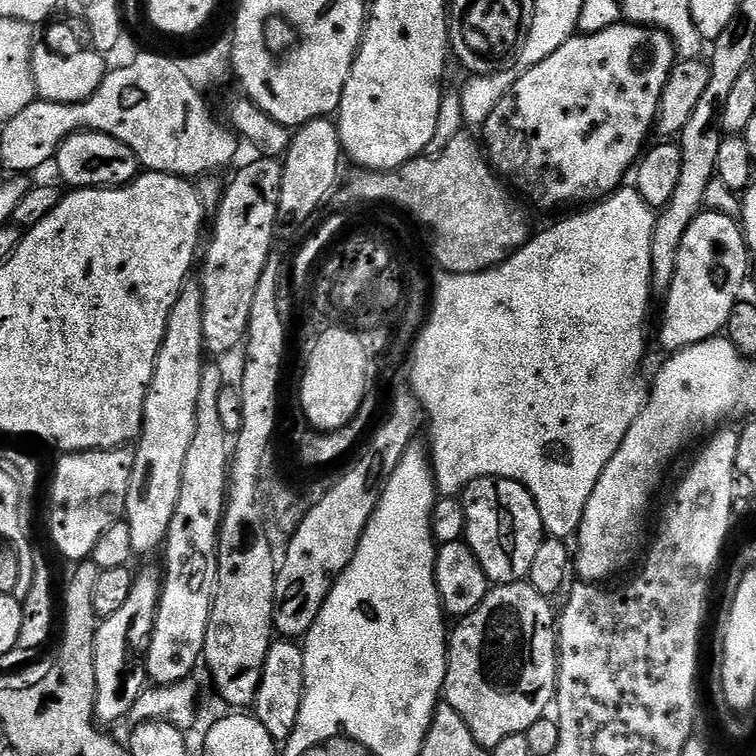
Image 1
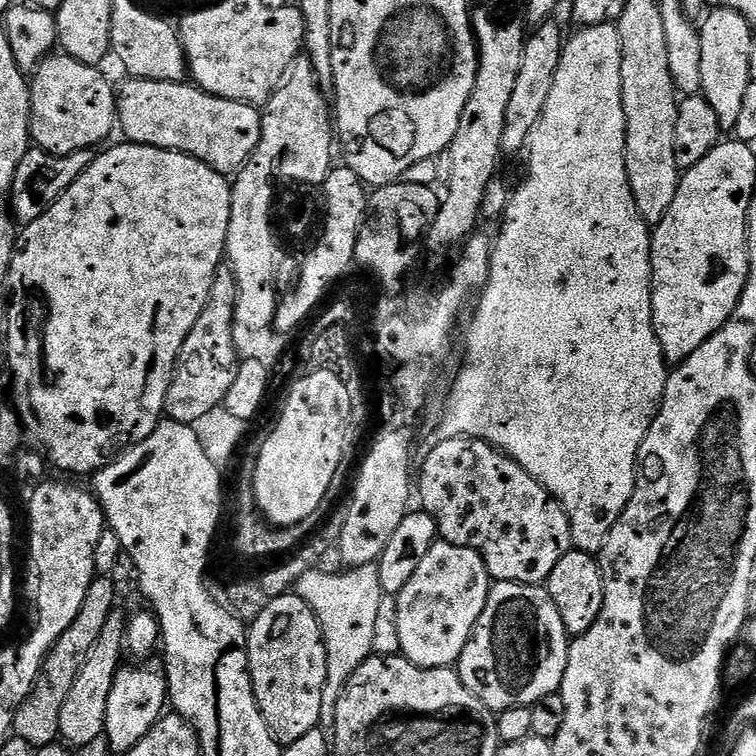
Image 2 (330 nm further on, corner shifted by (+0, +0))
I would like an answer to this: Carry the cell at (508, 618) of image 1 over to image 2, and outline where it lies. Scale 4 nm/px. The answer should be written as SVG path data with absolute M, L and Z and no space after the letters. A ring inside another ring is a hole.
M502 580L489 587L486 610L482 610L482 618L478 618L472 637L466 642L466 650L462 650L458 671L466 690L493 714L511 708L531 708L539 705L546 694L560 691L569 643L568 632L562 626L562 614L558 614L558 606L554 606L547 587Z

